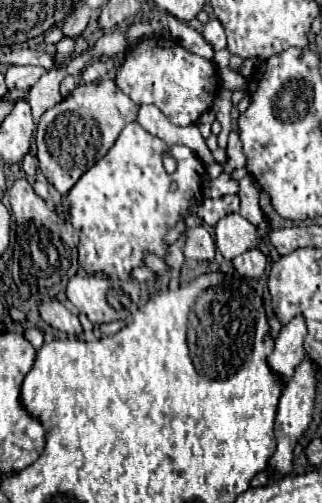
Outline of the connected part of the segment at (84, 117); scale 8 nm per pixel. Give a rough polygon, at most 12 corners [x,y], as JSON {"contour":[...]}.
{"contour":[[111,79],[79,85],[37,129],[61,195],[139,107]]}

